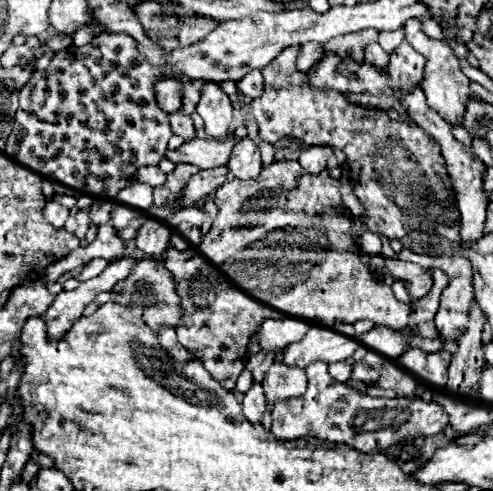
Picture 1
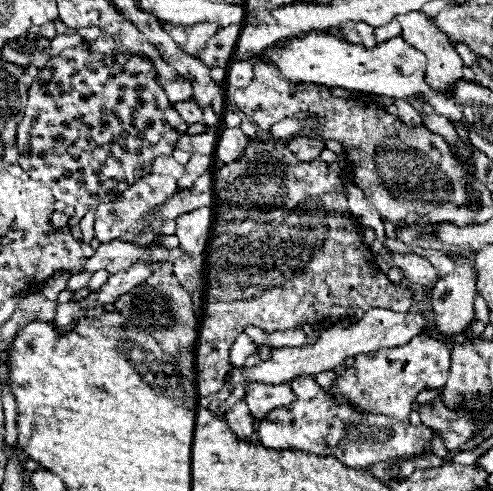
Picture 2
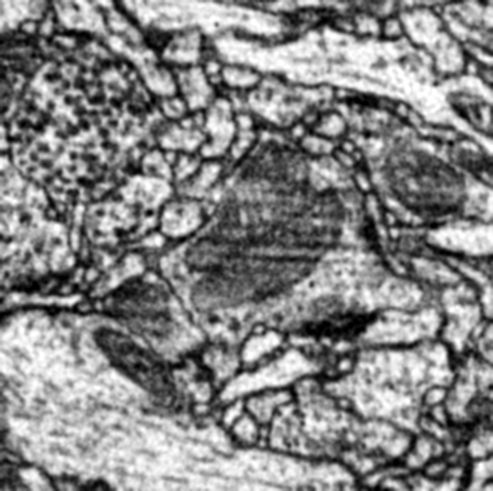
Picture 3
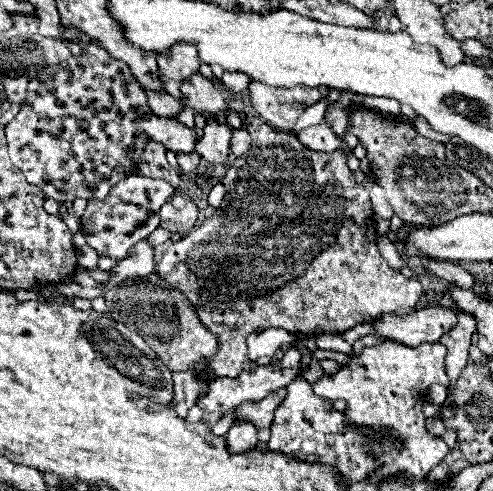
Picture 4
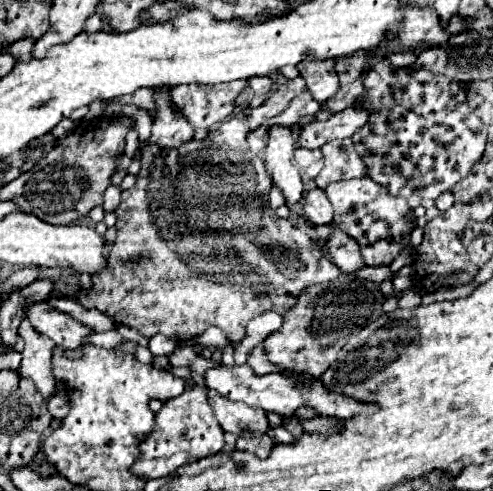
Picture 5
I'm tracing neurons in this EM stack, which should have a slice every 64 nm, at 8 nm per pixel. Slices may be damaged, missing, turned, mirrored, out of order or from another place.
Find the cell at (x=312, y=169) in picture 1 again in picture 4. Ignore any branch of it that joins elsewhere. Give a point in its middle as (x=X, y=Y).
(x=320, y=139)

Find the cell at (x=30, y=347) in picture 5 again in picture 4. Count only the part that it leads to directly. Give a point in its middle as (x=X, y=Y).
(x=458, y=343)

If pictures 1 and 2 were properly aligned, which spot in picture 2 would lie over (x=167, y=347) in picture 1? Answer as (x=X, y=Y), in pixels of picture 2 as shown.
(x=174, y=360)

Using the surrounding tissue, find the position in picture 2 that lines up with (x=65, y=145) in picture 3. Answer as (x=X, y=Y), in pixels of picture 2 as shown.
(x=73, y=146)

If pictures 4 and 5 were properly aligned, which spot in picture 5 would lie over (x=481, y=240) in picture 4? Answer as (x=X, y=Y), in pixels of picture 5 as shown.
(x=11, y=240)

